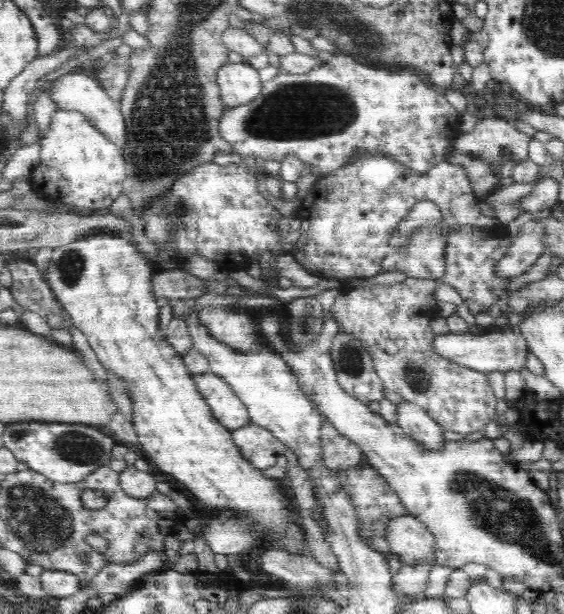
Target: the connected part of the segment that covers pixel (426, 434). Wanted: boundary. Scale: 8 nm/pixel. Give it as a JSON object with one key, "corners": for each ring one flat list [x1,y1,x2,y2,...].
{"corners":[[406,400,398,403,396,419,404,433,424,448,436,450,446,442,443,437,445,430,417,404]]}

